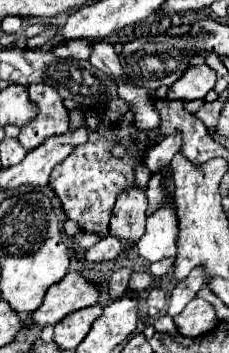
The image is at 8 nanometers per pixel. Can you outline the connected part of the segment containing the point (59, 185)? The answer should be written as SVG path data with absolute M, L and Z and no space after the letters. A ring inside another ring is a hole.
M113 100L107 106L107 110L101 114L99 130L89 132L87 144L73 148L73 152L67 156L67 160L57 164L55 170L51 172L49 184L55 190L55 194L59 196L67 218L79 222L87 232L99 232L101 236L105 236L107 228L109 228L109 218L113 212L115 198L119 196L119 192L123 192L125 188L135 184L133 166L141 164L149 146L157 144L159 140L161 138L149 136L147 132L137 132L135 116L133 116L131 108L127 104L123 104L123 100ZM117 138L127 148L127 154L121 160L117 160L111 154L111 146L113 146L113 142L117 142Z

